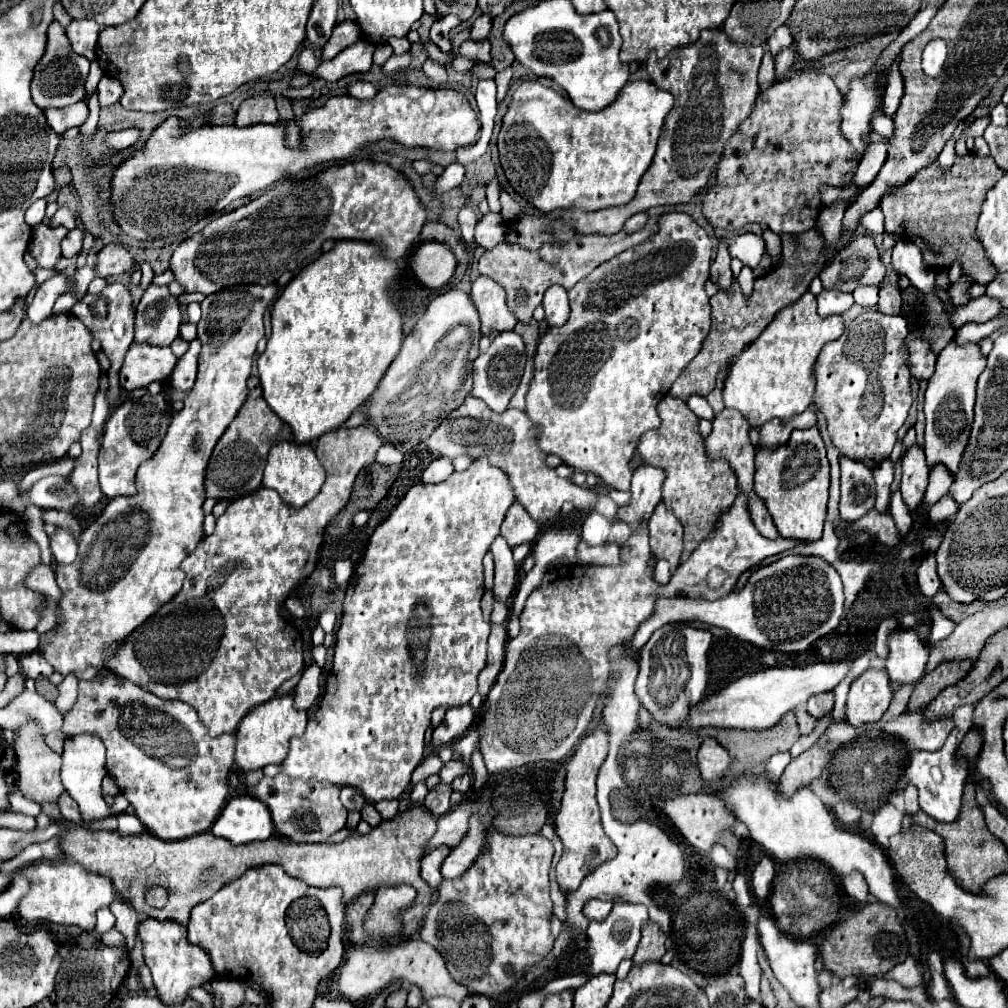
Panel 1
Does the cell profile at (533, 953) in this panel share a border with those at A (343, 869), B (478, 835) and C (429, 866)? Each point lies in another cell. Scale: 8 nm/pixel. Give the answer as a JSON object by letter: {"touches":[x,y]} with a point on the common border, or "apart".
{"A":{"touches":[431,901]},"B":{"touches":[472,862]},"C":{"touches":[439,885]}}

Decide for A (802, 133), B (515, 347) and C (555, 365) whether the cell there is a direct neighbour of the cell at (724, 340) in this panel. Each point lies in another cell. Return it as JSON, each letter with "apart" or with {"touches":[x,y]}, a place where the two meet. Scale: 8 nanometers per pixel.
{"A":{"touches":[797,234]},"B":"apart","C":{"touches":[700,346]}}

